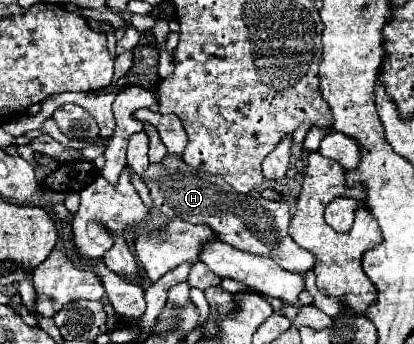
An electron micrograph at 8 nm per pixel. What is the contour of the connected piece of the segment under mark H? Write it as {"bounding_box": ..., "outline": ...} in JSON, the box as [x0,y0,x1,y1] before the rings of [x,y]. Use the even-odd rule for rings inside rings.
{"bounding_box":[142,154,314,276],"outline":[[[166,154],[162,162],[150,164],[142,174],[142,180],[150,190],[154,206],[168,218],[176,216],[190,224],[208,226],[218,240],[240,250],[248,250],[250,254],[272,258],[288,272],[304,276],[308,270],[314,268],[314,254],[300,248],[288,236],[290,206],[284,200],[264,200],[262,196],[254,194],[238,194],[230,184],[226,184],[222,176],[196,170],[188,166],[182,156],[176,154]]]}

